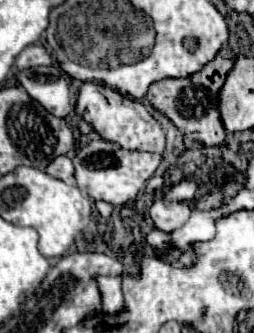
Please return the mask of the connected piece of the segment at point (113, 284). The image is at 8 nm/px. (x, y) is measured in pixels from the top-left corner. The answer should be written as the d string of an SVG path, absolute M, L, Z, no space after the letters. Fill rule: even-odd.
M95 277L99 293L101 293L101 307L105 313L119 313L123 309L123 295L121 295L121 277Z

